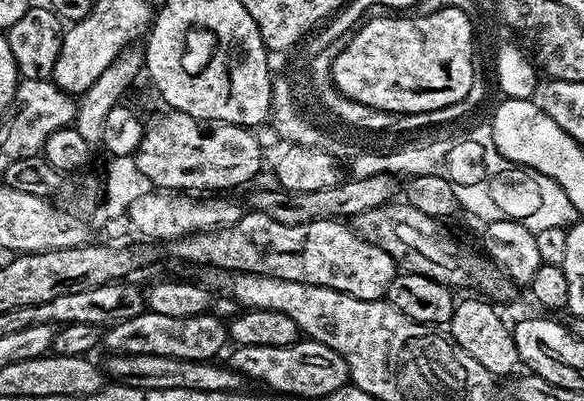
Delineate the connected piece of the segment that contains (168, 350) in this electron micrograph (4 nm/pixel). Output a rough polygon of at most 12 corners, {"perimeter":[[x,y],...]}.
{"perimeter":[[146,308],[104,334],[111,354],[208,362],[228,346],[214,312]]}

